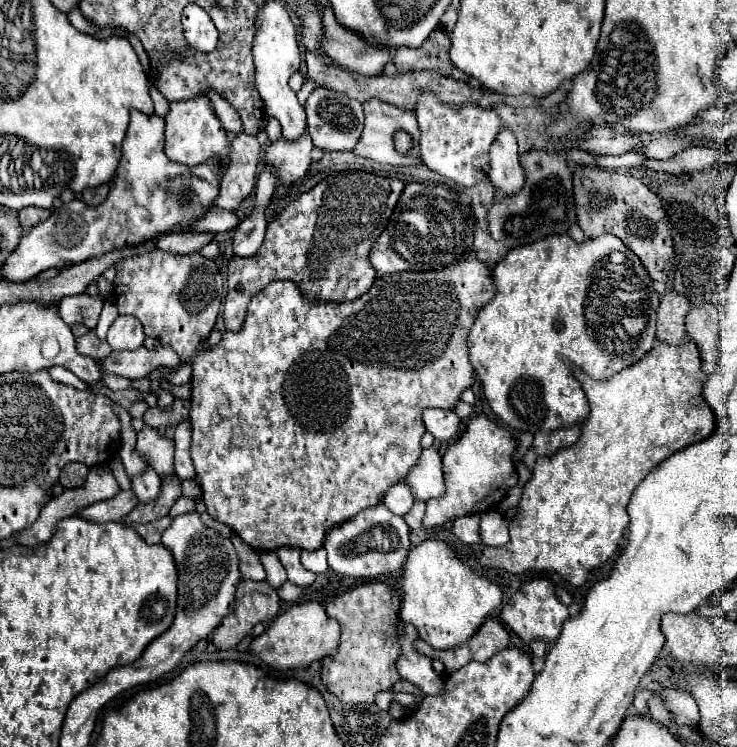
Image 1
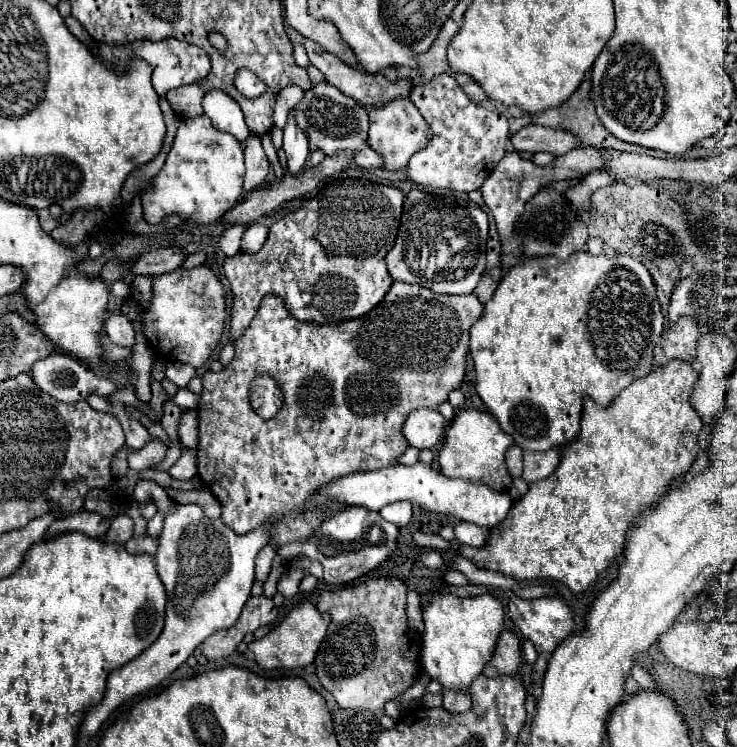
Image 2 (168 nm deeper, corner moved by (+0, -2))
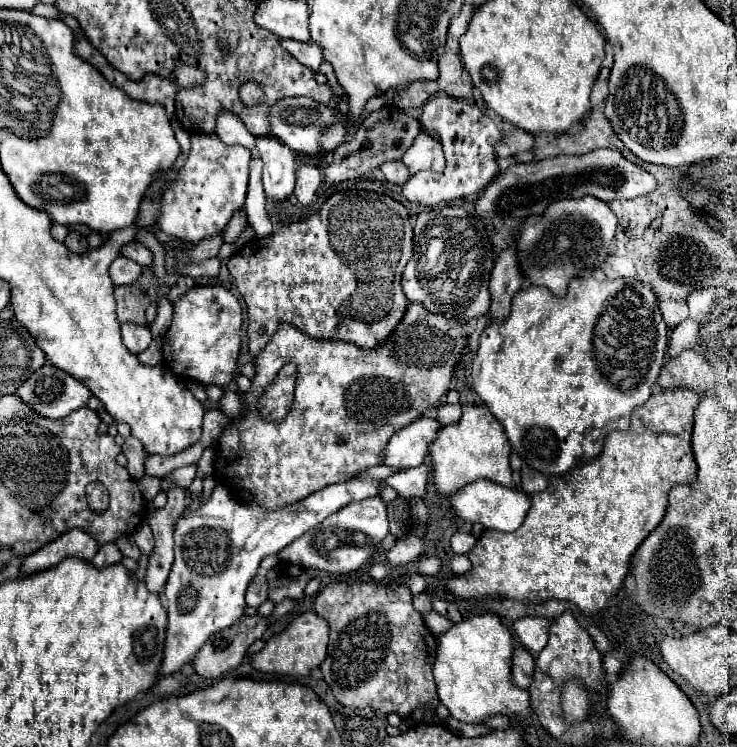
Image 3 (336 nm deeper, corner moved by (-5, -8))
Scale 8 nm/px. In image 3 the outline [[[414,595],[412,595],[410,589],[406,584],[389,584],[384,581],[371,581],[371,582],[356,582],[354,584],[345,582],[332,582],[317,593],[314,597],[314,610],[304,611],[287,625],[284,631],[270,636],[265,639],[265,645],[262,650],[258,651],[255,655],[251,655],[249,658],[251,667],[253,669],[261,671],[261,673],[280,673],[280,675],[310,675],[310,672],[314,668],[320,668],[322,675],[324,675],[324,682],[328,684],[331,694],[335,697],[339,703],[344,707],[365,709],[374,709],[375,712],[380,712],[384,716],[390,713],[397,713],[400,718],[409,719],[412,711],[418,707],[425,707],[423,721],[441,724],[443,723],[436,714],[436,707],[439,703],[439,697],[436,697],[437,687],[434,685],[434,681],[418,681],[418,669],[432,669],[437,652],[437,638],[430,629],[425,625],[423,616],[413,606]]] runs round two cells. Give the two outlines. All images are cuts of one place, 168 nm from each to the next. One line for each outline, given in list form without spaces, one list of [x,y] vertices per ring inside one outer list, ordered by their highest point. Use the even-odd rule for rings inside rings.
[[[384,581],[332,582],[314,597],[314,612],[329,623],[330,635],[327,654],[319,665],[324,682],[331,694],[344,707],[374,709],[384,716],[397,713],[409,719],[412,711],[425,707],[423,721],[443,723],[436,714],[439,697],[434,681],[418,681],[418,669],[432,669],[437,652],[437,638],[425,625],[423,616],[413,606],[414,595],[406,584],[389,584]]]
[[[304,611],[287,625],[284,631],[265,639],[265,645],[262,650],[249,658],[251,667],[261,671],[261,673],[280,673],[280,675],[310,675],[314,668],[318,668],[327,654],[329,643],[330,627],[324,617],[320,617],[316,612]]]

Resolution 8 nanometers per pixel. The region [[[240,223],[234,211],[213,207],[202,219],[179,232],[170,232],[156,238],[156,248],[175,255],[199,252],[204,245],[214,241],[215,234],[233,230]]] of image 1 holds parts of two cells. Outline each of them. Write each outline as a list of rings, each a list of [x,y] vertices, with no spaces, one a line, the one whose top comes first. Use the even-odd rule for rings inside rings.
[[[213,207],[202,219],[199,219],[199,221],[194,222],[185,229],[192,232],[219,234],[235,229],[238,223],[240,223],[240,219],[234,211]]]
[[[182,229],[156,238],[156,248],[175,255],[190,255],[199,252],[204,245],[214,241],[215,234],[208,232],[192,232]]]

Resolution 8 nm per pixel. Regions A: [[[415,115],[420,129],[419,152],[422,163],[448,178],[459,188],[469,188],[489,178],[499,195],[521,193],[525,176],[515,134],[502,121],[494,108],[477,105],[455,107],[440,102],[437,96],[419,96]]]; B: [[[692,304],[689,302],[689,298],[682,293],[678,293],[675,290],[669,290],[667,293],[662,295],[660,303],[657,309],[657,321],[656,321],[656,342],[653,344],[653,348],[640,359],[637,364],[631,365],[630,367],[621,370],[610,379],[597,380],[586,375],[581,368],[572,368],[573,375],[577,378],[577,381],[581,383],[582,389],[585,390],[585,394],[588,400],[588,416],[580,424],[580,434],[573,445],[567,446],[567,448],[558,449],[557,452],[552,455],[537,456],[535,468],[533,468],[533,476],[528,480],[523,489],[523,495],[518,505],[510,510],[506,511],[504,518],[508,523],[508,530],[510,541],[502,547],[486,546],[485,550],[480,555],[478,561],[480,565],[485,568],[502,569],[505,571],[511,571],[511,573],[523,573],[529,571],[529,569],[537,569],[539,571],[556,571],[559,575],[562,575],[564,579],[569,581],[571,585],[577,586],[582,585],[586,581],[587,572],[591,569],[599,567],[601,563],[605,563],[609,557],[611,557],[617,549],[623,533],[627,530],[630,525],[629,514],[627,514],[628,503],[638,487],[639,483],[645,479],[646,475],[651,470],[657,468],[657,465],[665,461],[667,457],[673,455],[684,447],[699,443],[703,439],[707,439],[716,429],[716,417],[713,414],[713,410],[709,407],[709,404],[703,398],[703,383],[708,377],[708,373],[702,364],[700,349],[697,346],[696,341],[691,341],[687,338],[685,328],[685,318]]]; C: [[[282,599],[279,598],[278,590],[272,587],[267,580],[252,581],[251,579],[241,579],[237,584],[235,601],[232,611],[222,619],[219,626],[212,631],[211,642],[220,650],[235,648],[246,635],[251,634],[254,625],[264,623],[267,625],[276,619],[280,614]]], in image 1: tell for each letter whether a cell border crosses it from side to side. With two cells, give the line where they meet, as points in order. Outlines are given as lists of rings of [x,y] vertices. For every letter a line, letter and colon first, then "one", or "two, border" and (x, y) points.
A: two, border (502, 126), (496, 133), (487, 153), (489, 159), (488, 177)
B: two, border (686, 337), (677, 344), (657, 341)
C: one

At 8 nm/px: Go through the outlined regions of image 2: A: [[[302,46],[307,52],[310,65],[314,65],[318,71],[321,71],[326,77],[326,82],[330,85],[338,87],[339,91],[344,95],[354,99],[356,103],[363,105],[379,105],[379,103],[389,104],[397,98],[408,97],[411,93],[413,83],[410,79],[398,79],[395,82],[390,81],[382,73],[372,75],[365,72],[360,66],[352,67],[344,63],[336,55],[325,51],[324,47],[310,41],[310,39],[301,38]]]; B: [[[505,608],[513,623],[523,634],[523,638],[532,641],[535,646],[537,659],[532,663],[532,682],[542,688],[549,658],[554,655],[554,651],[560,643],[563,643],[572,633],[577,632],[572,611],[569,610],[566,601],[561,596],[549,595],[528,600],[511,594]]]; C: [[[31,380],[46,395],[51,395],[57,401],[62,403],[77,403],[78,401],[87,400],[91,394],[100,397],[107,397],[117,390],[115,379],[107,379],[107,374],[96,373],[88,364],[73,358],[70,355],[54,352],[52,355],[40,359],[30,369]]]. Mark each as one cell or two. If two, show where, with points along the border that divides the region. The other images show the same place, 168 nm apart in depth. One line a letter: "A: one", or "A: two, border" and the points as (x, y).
A: one
B: one
C: one

